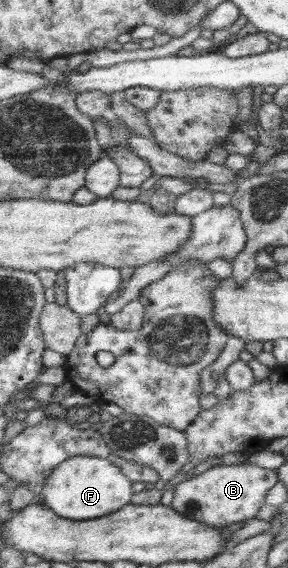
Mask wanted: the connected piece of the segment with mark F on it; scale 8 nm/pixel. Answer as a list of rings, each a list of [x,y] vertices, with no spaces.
[[[78,455],[66,459],[46,480],[41,494],[44,504],[66,519],[87,520],[103,518],[132,504],[133,482],[109,459]]]

